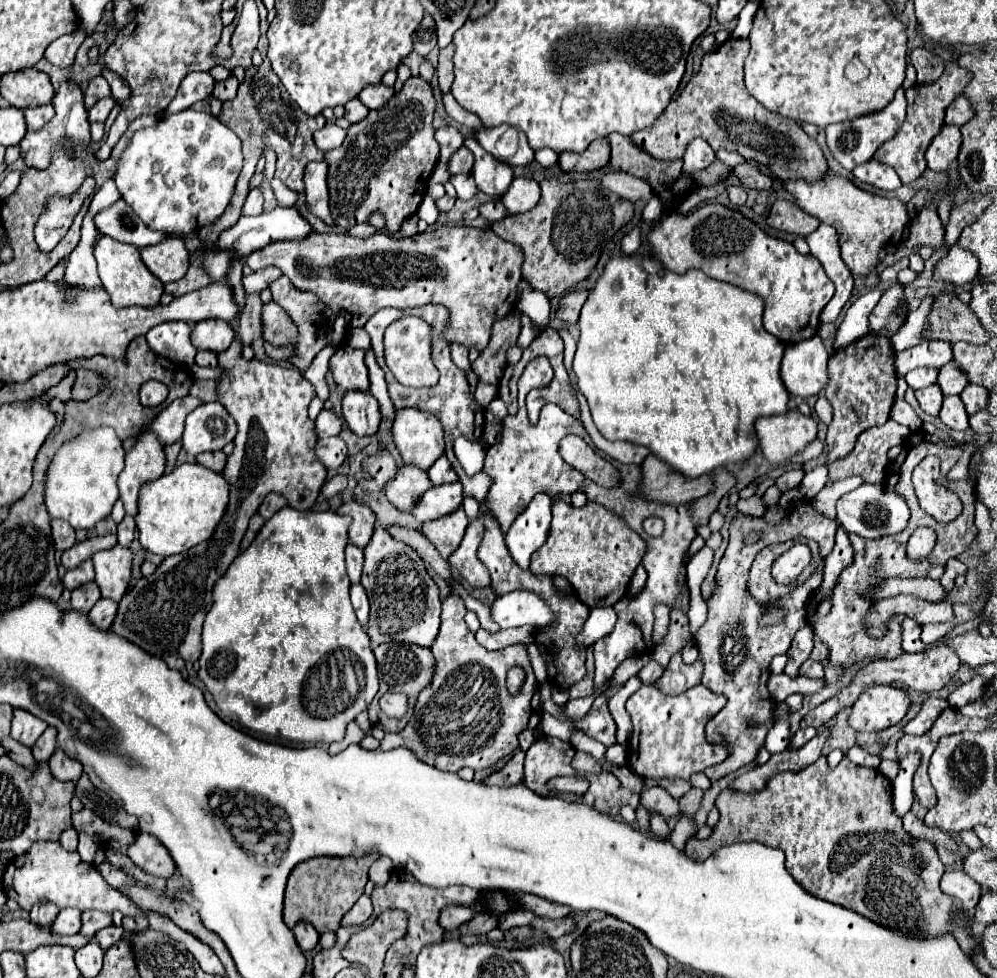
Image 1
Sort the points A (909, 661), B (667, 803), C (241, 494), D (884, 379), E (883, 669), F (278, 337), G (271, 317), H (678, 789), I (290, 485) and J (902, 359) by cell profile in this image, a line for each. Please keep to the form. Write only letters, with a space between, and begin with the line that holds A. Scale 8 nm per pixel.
A E
B
C I
D
F G
H
J

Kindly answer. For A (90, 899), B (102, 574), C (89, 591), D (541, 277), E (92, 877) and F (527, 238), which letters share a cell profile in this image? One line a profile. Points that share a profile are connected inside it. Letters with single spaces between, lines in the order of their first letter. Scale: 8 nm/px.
A E
B
C
D F

